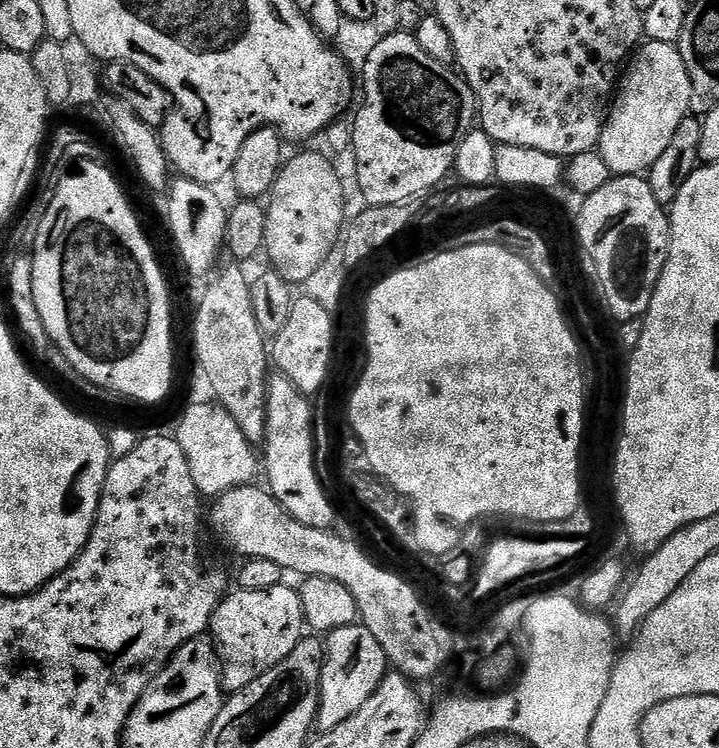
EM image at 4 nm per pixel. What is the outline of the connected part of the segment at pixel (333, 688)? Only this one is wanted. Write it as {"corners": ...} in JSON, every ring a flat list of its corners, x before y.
{"corners":[[363,623,342,626,327,633,324,669,320,679,320,709,316,715,315,727,320,732,329,732,334,730,334,726,342,726,346,718,366,706,389,672,388,655,382,650,378,638,374,638,374,634,370,634]]}

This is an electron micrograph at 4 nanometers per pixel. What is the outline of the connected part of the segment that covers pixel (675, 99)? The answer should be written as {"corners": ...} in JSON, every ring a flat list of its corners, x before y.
{"corners":[[641,43,618,81,618,91,604,119,598,151,612,176,638,176,662,158,670,138,692,112,692,83,676,44]]}

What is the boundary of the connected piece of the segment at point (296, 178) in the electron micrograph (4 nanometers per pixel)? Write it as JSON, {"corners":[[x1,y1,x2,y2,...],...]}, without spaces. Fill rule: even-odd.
{"corners":[[300,152,292,161,289,159,281,167,266,200,263,251,274,271,293,286,307,285,311,281,316,271,324,266,327,256,338,248,346,227,337,165,320,152]]}

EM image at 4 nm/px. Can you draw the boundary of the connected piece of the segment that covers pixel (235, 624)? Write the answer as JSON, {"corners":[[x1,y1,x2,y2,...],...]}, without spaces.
{"corners":[[287,583,269,592,232,590,221,599,212,616,210,639,220,655,222,688,225,693,240,692,250,682,262,678,282,662,305,639,306,625,300,593]]}

